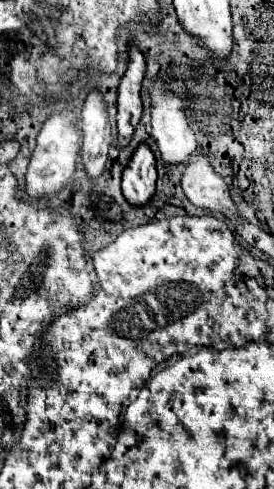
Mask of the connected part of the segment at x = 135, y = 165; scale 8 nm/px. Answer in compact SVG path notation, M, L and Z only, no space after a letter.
M139 143L123 171L123 195L131 205L145 205L155 193L155 155L147 143Z

